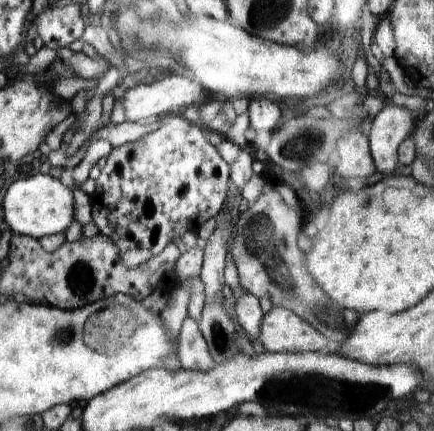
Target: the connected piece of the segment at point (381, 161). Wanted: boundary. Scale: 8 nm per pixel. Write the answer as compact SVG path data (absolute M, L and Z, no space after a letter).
M386 100L368 134L369 149L376 171L393 173L398 166L399 145L415 130L411 110Z

